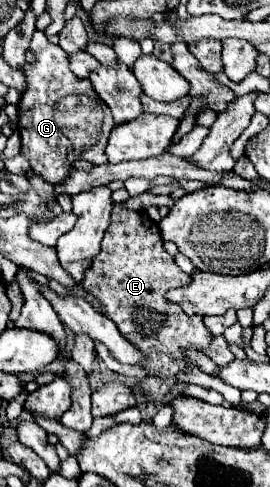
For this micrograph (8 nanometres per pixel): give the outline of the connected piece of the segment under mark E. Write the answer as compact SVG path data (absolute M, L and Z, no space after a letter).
M114 203L112 207L112 215L110 215L110 227L104 233L102 239L102 251L96 255L92 267L88 269L84 281L80 283L84 289L88 289L106 309L108 317L118 325L120 333L130 341L136 343L136 347L142 351L142 355L146 357L146 369L150 371L150 377L142 381L142 387L146 391L146 395L158 399L164 397L174 385L176 385L176 373L188 367L188 361L184 359L184 349L196 349L196 351L204 351L204 347L210 345L210 333L206 329L206 325L202 323L202 317L194 315L188 317L180 305L174 305L170 301L164 299L166 291L170 287L182 287L190 281L190 277L174 263L172 255L162 247L162 235L158 225L144 213L144 211L134 211L134 209L126 209L118 203Z

